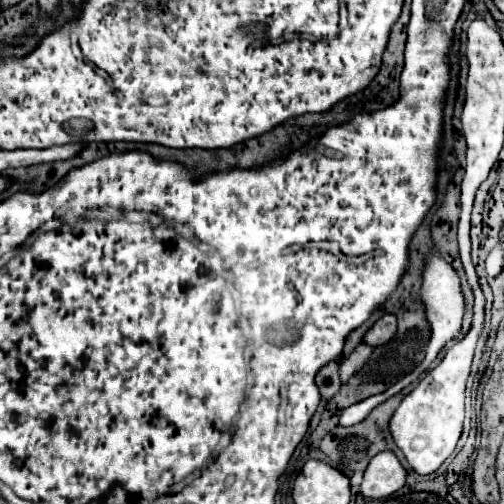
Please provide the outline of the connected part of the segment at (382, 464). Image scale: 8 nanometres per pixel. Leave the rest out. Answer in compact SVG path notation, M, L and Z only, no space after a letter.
M377 453L365 469L359 493L367 499L387 499L405 485L407 473L393 453Z

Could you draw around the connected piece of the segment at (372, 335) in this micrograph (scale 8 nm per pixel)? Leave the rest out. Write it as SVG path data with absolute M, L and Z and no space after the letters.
M383 315L383 317L365 333L363 341L365 341L367 345L371 345L371 347L379 347L379 345L387 343L387 341L393 337L395 331L397 331L397 319L395 319L395 315Z

